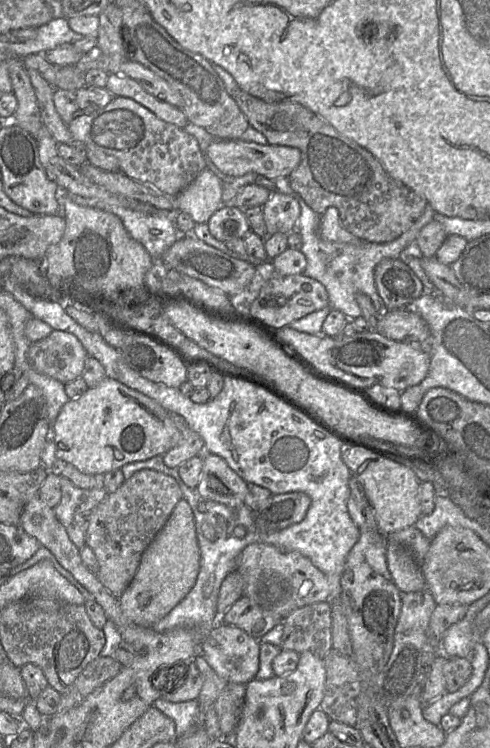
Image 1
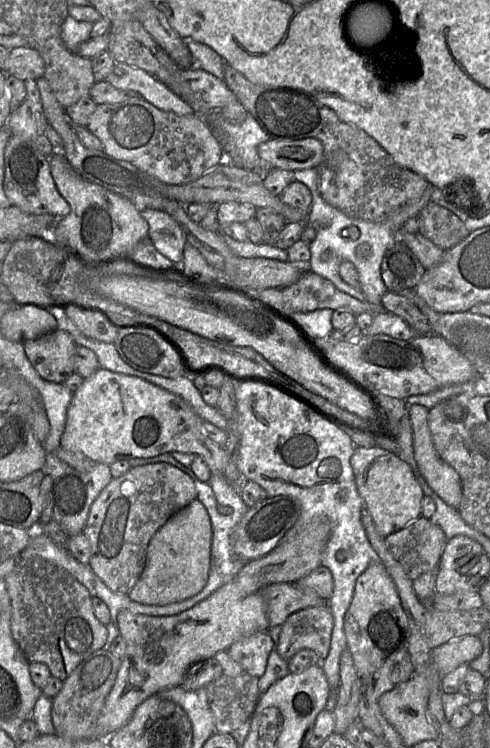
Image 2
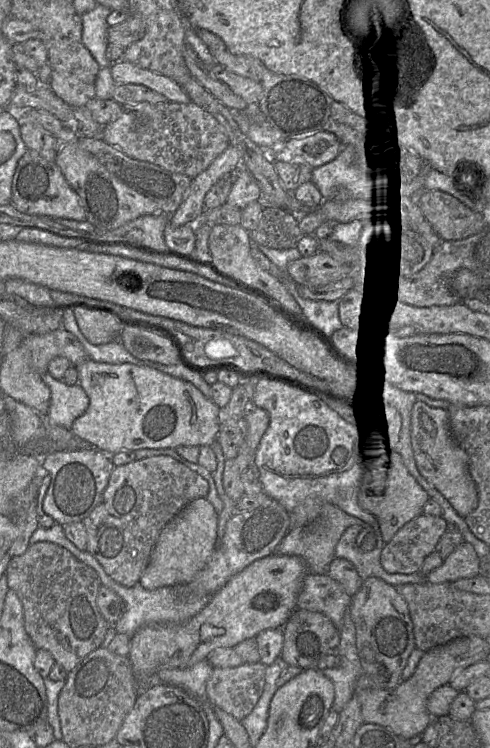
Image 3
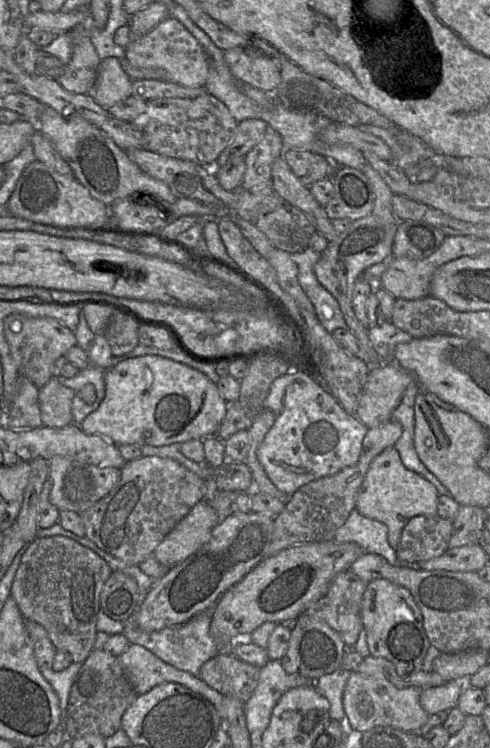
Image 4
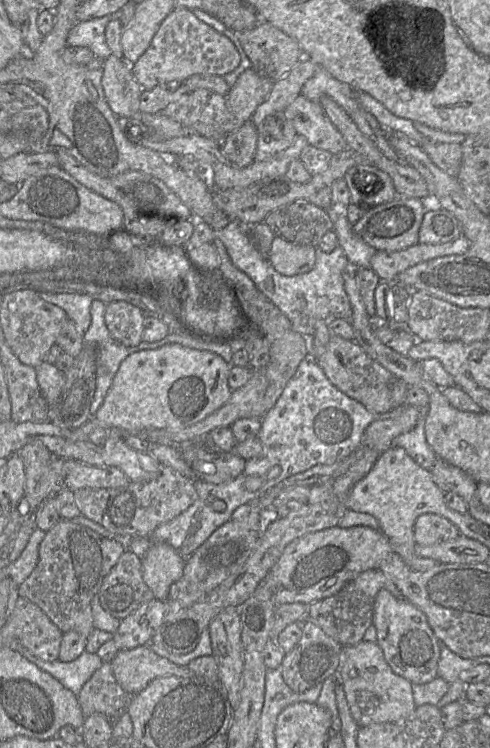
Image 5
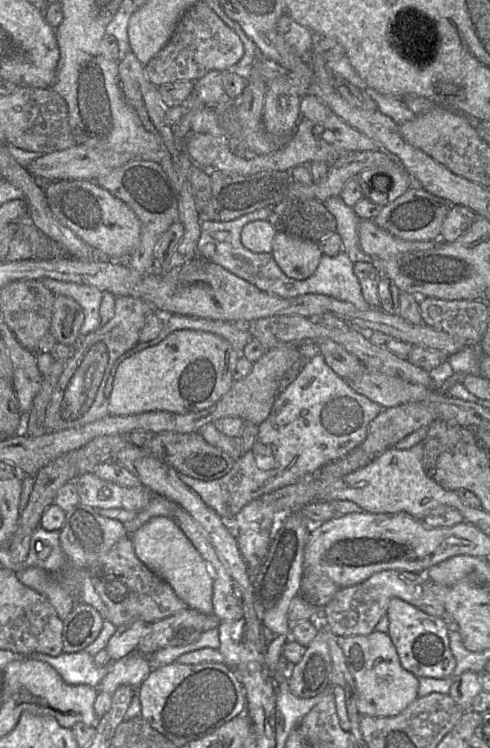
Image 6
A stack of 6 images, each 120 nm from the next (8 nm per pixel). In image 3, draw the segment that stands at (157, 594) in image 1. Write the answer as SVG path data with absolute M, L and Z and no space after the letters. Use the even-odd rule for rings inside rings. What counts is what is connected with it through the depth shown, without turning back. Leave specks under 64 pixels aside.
M205 498L187 504L160 531L148 565L139 579L145 589L183 584L193 580L207 564L216 544L217 513Z

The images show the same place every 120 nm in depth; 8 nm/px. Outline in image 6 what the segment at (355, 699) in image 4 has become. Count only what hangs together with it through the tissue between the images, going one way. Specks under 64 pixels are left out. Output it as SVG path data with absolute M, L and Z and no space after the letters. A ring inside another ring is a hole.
M374 630L369 635L341 638L340 646L357 690L360 715L391 717L399 715L418 697L419 679L403 668L388 633Z

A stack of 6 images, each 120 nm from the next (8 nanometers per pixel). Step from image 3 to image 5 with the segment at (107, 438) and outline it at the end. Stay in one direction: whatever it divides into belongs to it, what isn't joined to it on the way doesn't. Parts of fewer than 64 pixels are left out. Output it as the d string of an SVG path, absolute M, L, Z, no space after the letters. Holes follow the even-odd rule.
M178 343L133 353L120 364L104 402L92 418L102 426L119 428L132 435L138 435L145 429L188 427L203 420L228 401L232 392L228 385L230 369L231 365L222 356Z

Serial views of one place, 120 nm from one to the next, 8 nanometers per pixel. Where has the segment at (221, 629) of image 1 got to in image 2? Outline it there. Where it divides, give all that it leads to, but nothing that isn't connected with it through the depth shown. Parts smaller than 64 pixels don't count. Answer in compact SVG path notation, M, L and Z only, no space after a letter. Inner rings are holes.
M256 632L234 642L226 651L244 672L260 678L265 673L268 657L275 647L268 632Z

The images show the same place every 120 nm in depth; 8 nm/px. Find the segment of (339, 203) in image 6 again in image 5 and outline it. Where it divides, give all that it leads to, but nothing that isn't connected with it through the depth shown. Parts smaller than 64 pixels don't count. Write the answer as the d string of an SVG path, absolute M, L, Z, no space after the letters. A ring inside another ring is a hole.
M335 203L326 210L333 222L333 231L337 234L338 245L344 251L353 268L370 267L370 259L375 254L375 249L367 245L353 230L346 214L346 207Z

